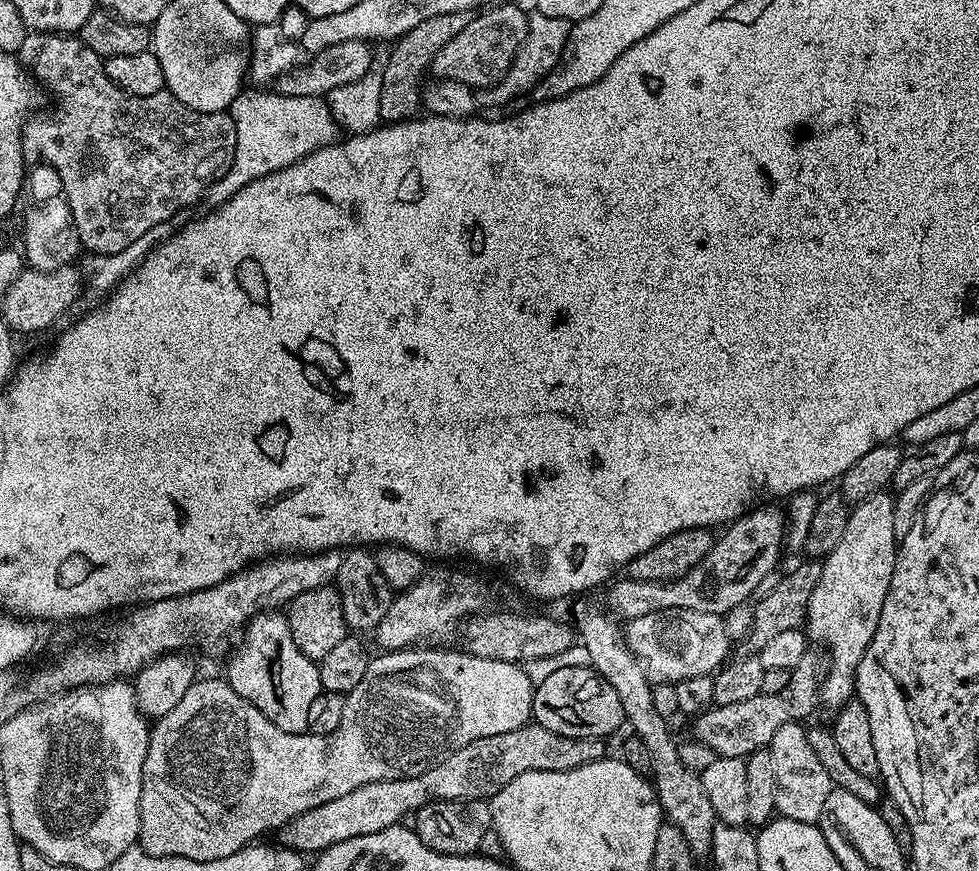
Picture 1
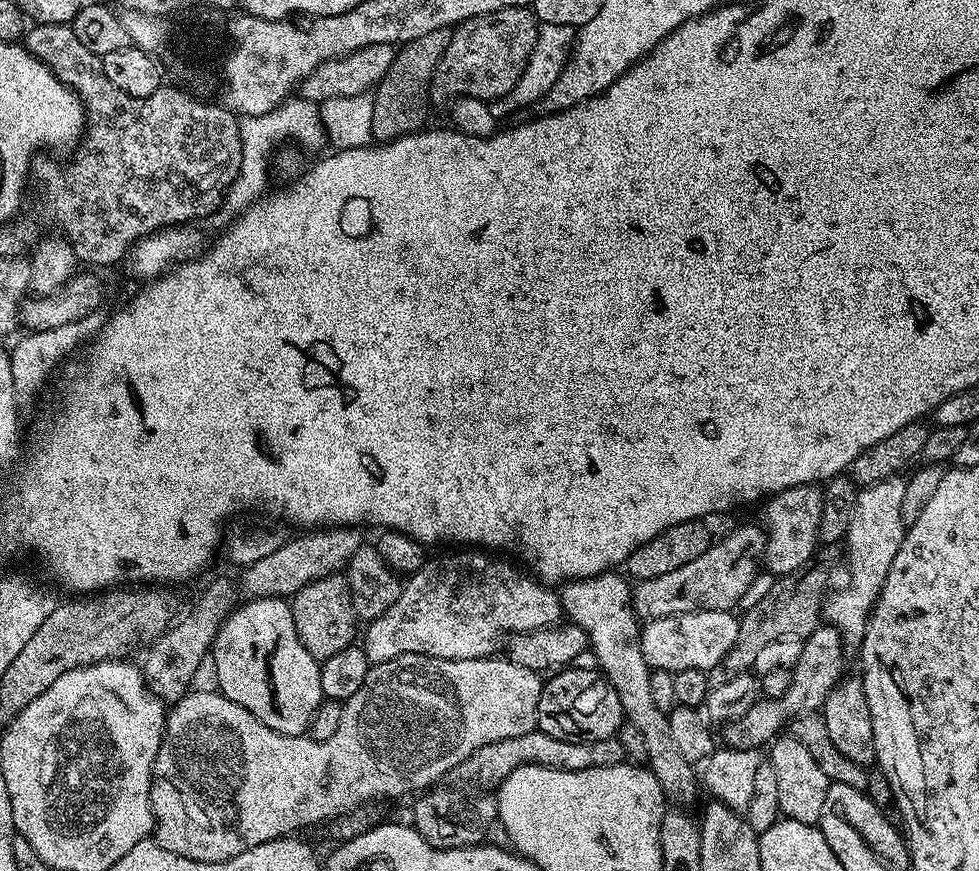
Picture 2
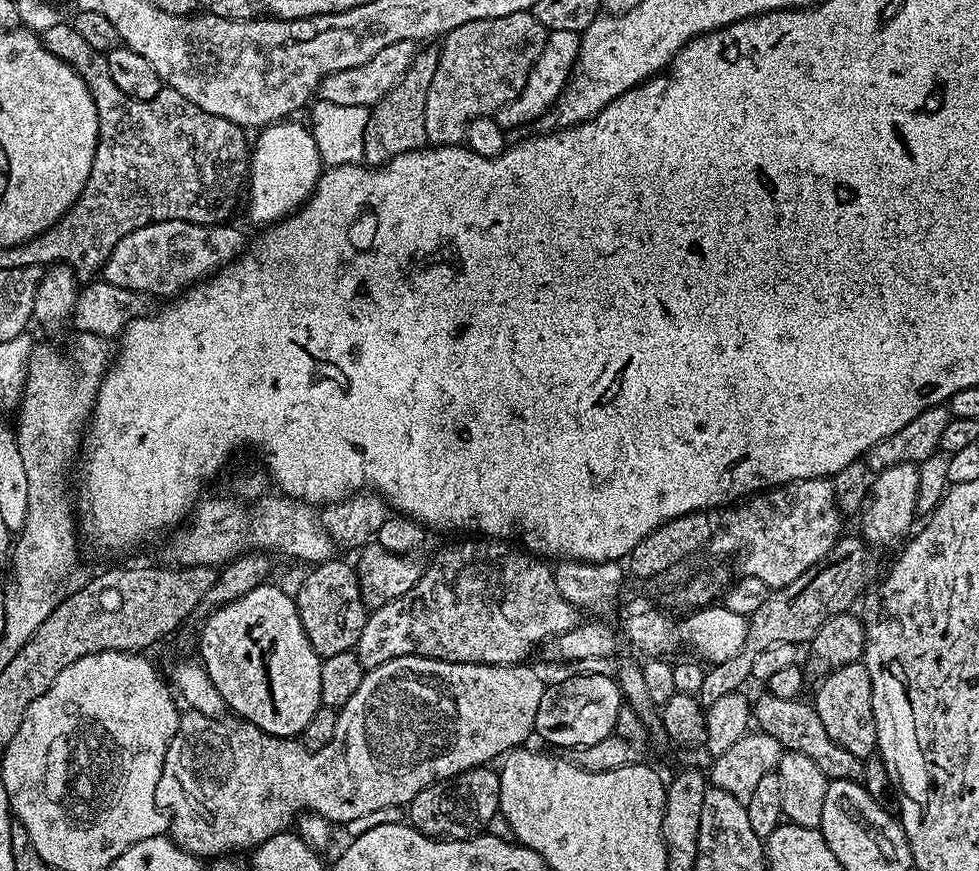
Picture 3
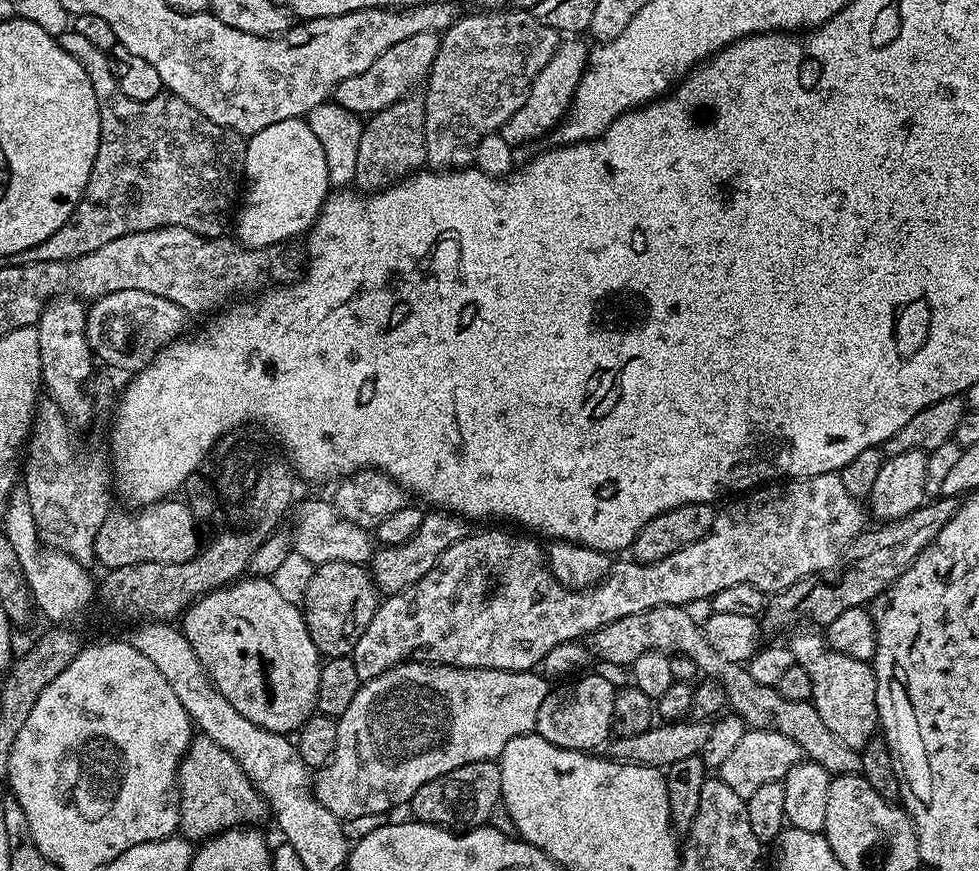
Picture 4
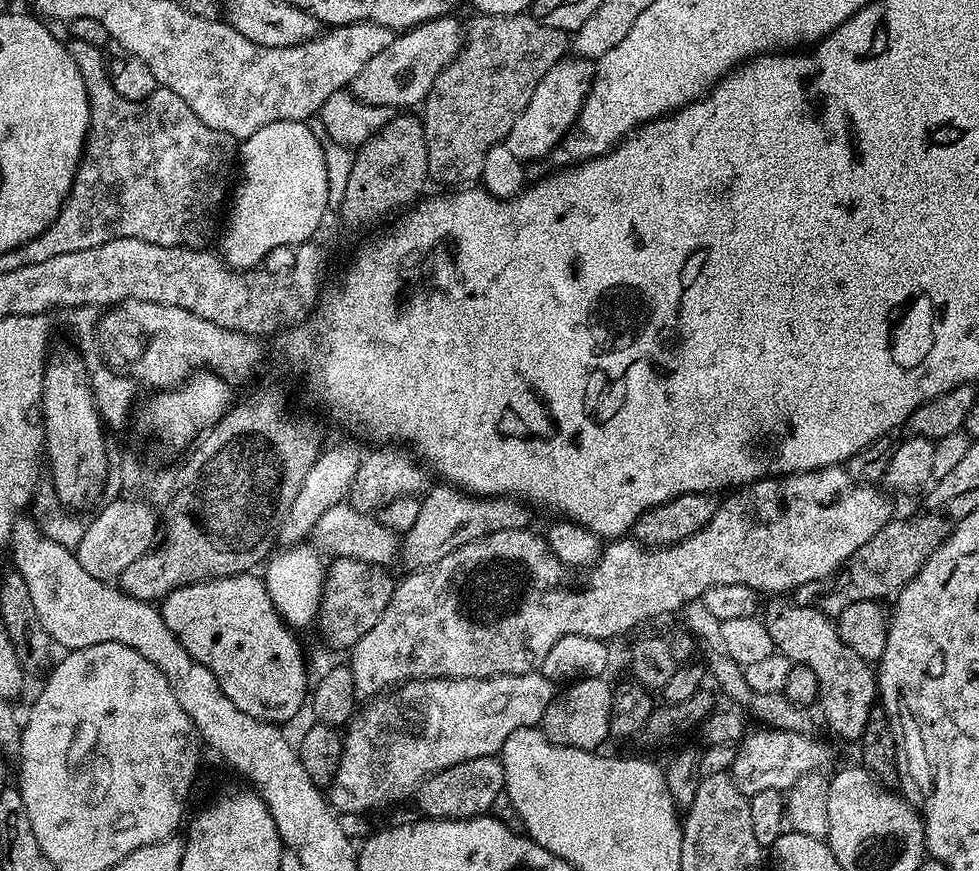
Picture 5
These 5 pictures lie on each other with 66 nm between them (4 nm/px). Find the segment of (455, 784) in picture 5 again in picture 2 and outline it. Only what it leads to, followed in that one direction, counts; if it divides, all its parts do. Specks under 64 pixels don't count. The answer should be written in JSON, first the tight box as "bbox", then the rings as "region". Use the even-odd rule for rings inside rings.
{"bbox":[410,786,498,848],"region":[[[436,786],[433,787],[431,790],[425,791],[423,794],[417,795],[415,797],[416,805],[412,808],[412,820],[410,819],[411,827],[416,829],[416,833],[420,835],[423,840],[426,842],[430,842],[430,846],[434,846],[435,848],[469,848],[470,846],[474,846],[475,844],[482,844],[485,843],[486,837],[484,836],[487,834],[488,831],[491,830],[492,824],[493,828],[494,825],[497,823],[498,817],[496,815],[496,798],[495,795],[489,794],[487,791],[484,790],[471,790],[472,792],[463,792],[460,788],[440,788],[444,786]]]}

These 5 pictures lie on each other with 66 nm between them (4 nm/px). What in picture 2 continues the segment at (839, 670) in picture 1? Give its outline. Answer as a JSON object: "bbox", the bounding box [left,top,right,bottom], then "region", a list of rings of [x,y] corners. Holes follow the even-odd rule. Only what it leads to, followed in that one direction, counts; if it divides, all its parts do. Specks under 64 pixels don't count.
{"bbox":[822,474,907,649],"region":[[[897,474],[885,480],[878,480],[875,484],[861,487],[856,493],[854,514],[850,514],[850,526],[846,537],[848,577],[845,578],[841,588],[833,587],[827,593],[822,609],[823,619],[840,631],[840,636],[849,649],[859,649],[860,643],[863,642],[868,629],[868,619],[872,617],[872,607],[880,597],[880,587],[886,582],[886,574],[890,574],[890,562],[894,562],[894,554],[898,554],[904,541],[906,525],[902,518],[902,501],[905,499],[907,485],[907,479],[903,475]]]}

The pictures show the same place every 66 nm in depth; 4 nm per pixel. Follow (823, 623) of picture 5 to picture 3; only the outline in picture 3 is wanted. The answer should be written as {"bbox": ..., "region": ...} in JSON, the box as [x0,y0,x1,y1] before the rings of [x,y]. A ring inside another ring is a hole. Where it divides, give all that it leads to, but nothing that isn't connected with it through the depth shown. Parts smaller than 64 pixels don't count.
{"bbox":[814,662,876,760],"region":[[[857,662],[836,668],[819,684],[814,707],[818,718],[822,718],[822,726],[826,726],[826,734],[830,734],[830,738],[834,738],[842,750],[850,750],[850,754],[858,754],[858,758],[863,760],[869,759],[876,752],[876,723],[874,694],[866,666]]]}

